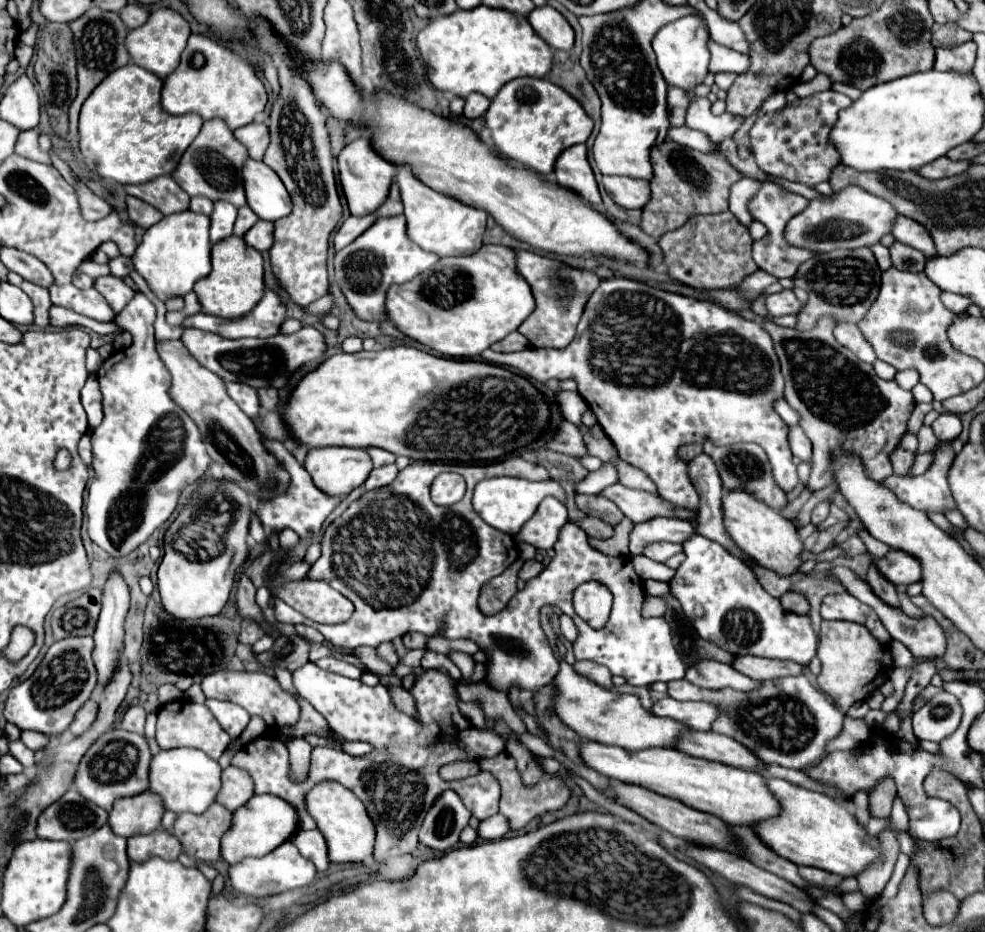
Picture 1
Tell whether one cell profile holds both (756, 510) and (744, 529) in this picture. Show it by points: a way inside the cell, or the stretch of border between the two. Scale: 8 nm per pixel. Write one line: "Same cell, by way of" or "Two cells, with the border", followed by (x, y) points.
Same cell, by way of (752, 521)

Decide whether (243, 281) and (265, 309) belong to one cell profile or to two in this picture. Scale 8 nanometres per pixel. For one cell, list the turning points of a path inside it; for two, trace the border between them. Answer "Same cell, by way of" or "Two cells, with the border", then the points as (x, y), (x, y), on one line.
Two cells, with the border (235, 319), (250, 313), (251, 309), (254, 309), (255, 305), (261, 301), (267, 290)

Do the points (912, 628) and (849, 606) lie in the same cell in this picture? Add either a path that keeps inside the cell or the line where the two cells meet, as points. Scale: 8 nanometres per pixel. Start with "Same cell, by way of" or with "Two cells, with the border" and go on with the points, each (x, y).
Two cells, with the border (848, 592), (875, 611), (884, 628), (891, 634), (892, 639)

